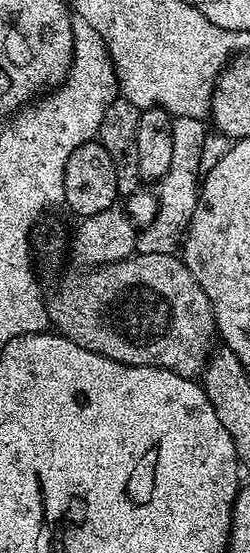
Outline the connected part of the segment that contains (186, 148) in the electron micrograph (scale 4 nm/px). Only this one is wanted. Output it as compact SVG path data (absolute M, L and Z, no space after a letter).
M180 116L173 118L173 158L170 169L157 182L157 212L151 223L138 234L136 250L142 254L177 254L192 221L194 207L199 197L199 184L202 177L202 155L206 145L206 127L204 121Z

